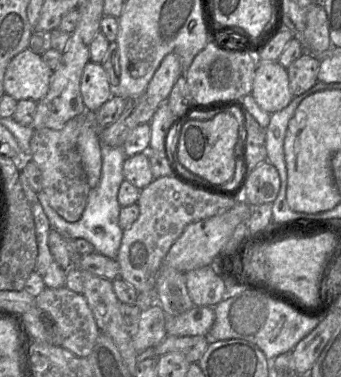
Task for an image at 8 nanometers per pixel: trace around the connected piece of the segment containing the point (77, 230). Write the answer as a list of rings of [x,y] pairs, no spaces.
[[[101,143],[102,171],[99,184],[90,190],[86,207],[77,222],[67,222],[49,204],[47,195],[41,191],[38,199],[49,220],[50,228],[57,230],[64,238],[83,238],[90,242],[95,251],[111,259],[116,259],[121,244],[123,229],[119,225],[121,206],[118,202],[118,192],[124,181],[123,165],[127,158],[122,147],[112,147]]]

